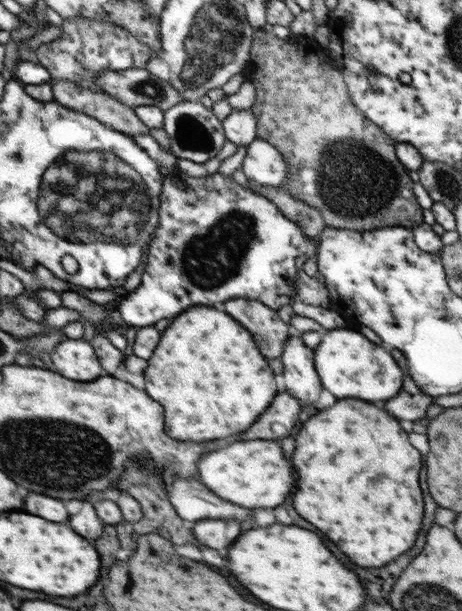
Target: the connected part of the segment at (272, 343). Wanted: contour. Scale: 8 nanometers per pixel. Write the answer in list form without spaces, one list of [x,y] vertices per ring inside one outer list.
[[[253,299],[227,300],[219,307],[223,307],[225,313],[231,313],[231,317],[255,337],[255,345],[263,349],[263,357],[274,359],[282,355],[291,328],[279,318],[276,310]]]

